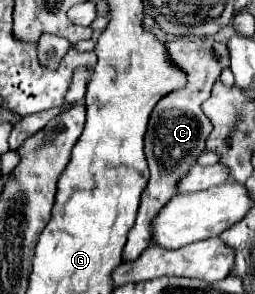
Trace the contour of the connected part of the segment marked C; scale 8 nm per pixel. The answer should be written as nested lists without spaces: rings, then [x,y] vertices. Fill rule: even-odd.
[[[181,37],[175,41],[167,41],[165,51],[169,61],[187,75],[187,85],[167,93],[157,103],[157,107],[149,117],[149,127],[145,133],[145,157],[149,163],[151,177],[145,191],[141,193],[137,219],[127,237],[123,261],[135,259],[145,247],[153,245],[149,243],[149,223],[153,215],[157,215],[157,211],[177,193],[177,179],[181,179],[181,175],[185,175],[185,171],[189,171],[189,167],[195,165],[197,157],[203,153],[205,139],[209,135],[209,129],[213,127],[205,117],[205,113],[201,111],[201,103],[209,99],[211,87],[219,79],[223,67],[229,67],[229,55],[225,51],[225,43],[217,43],[211,37],[205,39]]]

